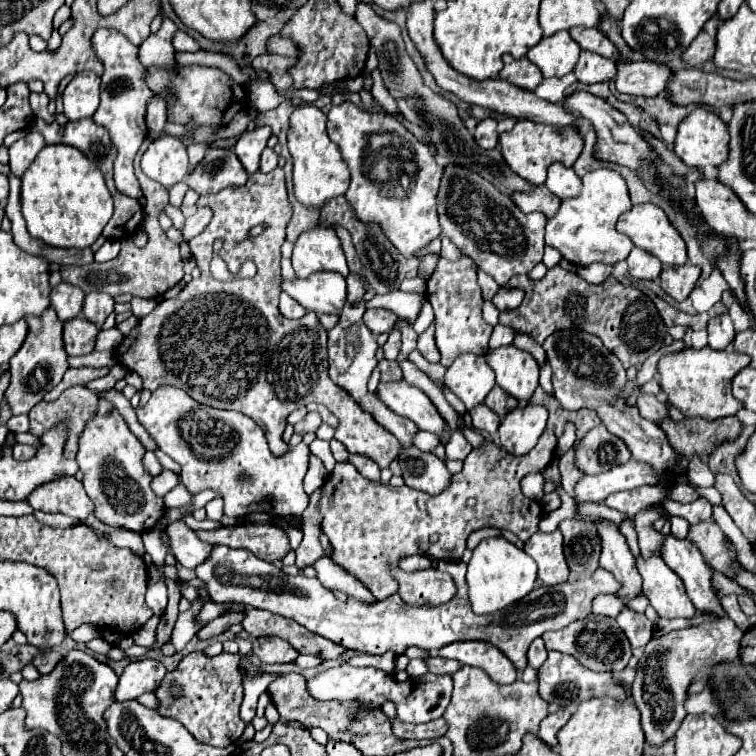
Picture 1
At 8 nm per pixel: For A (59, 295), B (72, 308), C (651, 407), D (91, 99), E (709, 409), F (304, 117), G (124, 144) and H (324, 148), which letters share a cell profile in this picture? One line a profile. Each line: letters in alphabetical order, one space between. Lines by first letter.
A B
C
D
E
F H
G

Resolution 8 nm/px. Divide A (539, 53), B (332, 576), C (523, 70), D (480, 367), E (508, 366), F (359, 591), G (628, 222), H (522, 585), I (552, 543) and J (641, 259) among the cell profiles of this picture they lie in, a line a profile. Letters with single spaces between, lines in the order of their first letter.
A
B F
C
D
E
G
H
I
J

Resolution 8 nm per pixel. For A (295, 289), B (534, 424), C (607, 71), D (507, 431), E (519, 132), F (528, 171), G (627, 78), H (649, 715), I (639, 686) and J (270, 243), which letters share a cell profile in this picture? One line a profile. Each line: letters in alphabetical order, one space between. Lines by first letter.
A
B D
C
E F
G
H I
J

